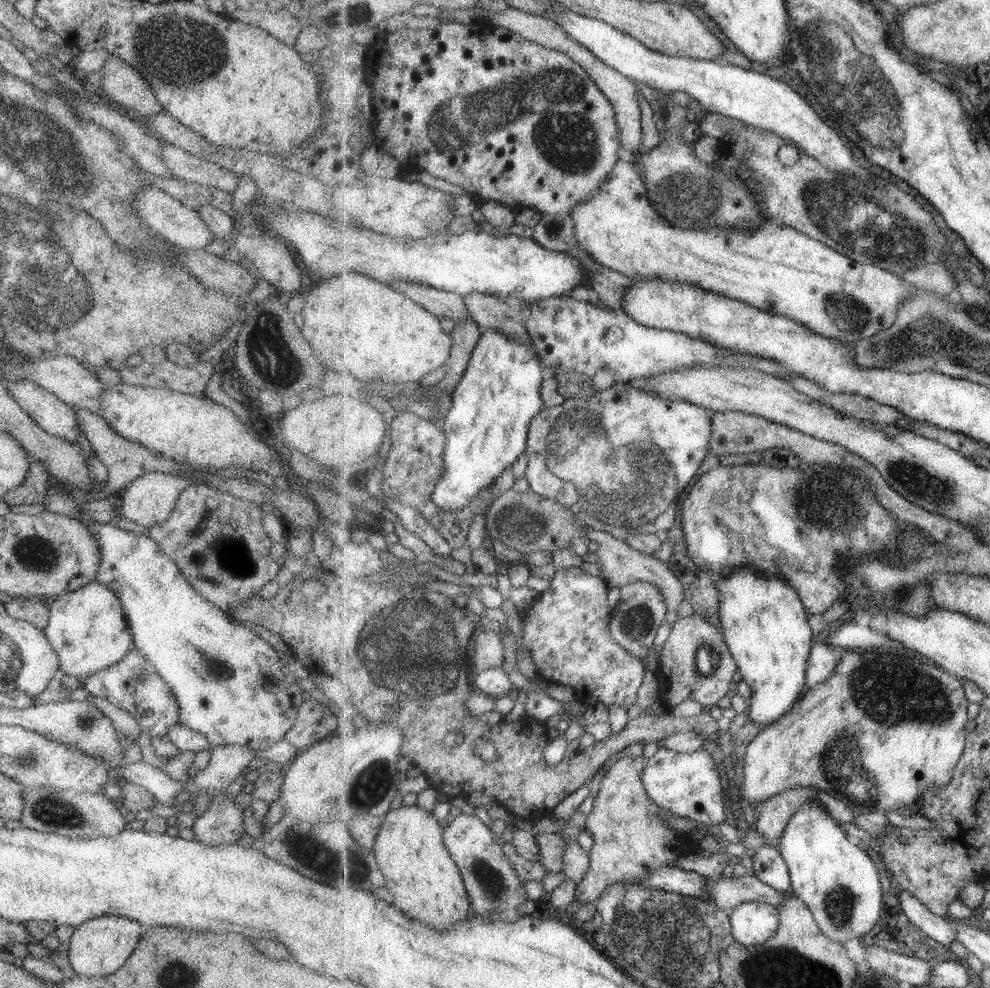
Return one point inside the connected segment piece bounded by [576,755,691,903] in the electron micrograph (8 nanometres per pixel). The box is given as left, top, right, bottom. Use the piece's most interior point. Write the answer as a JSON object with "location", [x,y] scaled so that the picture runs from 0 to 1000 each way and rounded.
{"location":[638,849]}

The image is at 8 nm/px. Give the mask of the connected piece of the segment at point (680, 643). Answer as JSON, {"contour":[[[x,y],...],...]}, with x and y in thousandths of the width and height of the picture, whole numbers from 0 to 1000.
{"contour":[[[700,620],[683,627],[679,641],[667,661],[668,696],[670,706],[675,707],[678,717],[696,707],[706,711],[710,716],[722,715],[736,702],[745,672],[731,640],[712,623]]]}

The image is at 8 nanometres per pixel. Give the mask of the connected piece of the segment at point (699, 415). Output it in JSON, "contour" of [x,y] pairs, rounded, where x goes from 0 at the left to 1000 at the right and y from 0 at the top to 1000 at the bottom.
{"contour":[[[620,388],[617,392],[599,399],[595,403],[572,404],[569,409],[560,411],[559,413],[555,413],[554,411],[548,412],[548,415],[540,421],[535,429],[535,437],[531,445],[533,470],[530,479],[534,484],[537,496],[542,498],[544,502],[563,506],[563,508],[567,508],[567,511],[581,516],[600,535],[609,537],[617,533],[619,534],[619,540],[623,540],[623,534],[632,534],[641,539],[663,539],[670,541],[674,536],[678,536],[682,532],[684,520],[680,517],[682,514],[680,510],[686,510],[686,506],[690,506],[690,498],[694,498],[694,494],[698,494],[698,486],[702,486],[702,482],[706,482],[706,474],[710,474],[710,466],[714,462],[714,455],[718,451],[718,443],[720,443],[719,420],[720,417],[714,413],[704,411],[704,409],[694,407],[694,405],[678,405],[678,403],[670,403],[666,399],[654,397],[654,395],[637,389]]]}

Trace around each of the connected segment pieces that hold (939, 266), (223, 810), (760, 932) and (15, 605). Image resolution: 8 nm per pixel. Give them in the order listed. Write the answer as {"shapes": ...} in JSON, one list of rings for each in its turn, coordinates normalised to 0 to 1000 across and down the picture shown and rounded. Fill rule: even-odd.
{"shapes":[[[[942,266],[930,271],[920,271],[918,275],[912,277],[911,281],[924,291],[940,294],[940,296],[946,296],[946,298],[953,298],[953,300],[958,300],[969,289],[967,281],[959,273],[959,269],[954,266]]],[[[217,806],[209,820],[195,829],[195,848],[205,856],[232,855],[246,844],[244,820],[231,806]]],[[[751,913],[737,928],[742,952],[755,959],[773,955],[789,937],[787,920],[771,913]]],[[[14,604],[4,611],[4,616],[12,627],[24,628],[39,638],[47,634],[49,617],[44,606]]]]}

